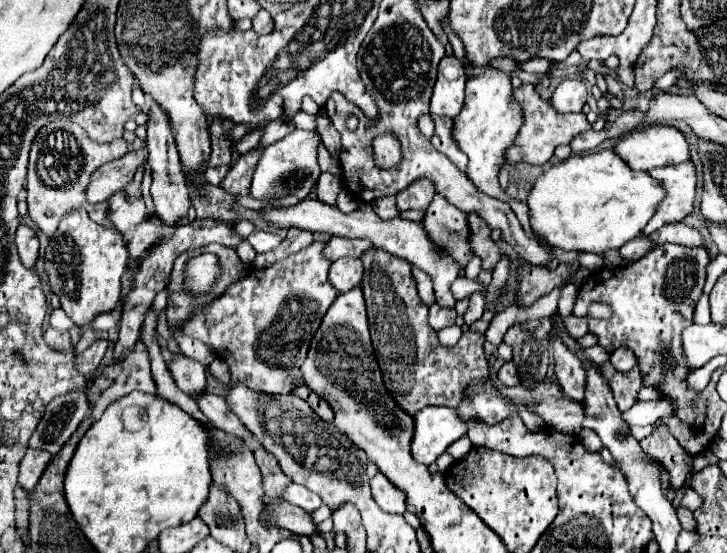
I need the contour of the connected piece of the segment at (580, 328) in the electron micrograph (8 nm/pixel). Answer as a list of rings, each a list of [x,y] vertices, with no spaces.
[[[570,314],[568,318],[564,318],[564,324],[566,324],[566,330],[570,332],[570,336],[574,336],[574,338],[582,338],[584,334],[588,334],[586,318],[578,320],[578,318],[574,318],[574,316]]]

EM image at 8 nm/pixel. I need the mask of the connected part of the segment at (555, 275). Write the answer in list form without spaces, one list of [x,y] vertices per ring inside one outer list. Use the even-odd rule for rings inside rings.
[[[560,264],[556,270],[546,270],[542,266],[524,266],[518,296],[522,296],[524,306],[530,306],[536,298],[552,292],[556,286],[564,284],[572,276],[570,264]]]

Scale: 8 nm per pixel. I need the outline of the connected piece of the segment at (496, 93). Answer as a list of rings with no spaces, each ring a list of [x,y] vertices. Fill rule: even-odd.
[[[488,68],[478,78],[470,78],[466,82],[464,108],[454,118],[454,124],[456,124],[454,138],[458,140],[460,148],[468,154],[468,160],[470,160],[466,174],[476,184],[476,188],[486,192],[488,196],[494,196],[494,198],[500,198],[500,200],[508,202],[526,234],[536,239],[546,251],[553,252],[553,248],[546,241],[540,239],[531,229],[528,206],[518,200],[510,200],[510,196],[506,196],[498,186],[498,172],[500,172],[500,168],[504,164],[506,150],[510,146],[514,146],[514,140],[516,140],[516,136],[518,136],[518,132],[520,132],[522,124],[524,124],[522,106],[514,98],[514,88],[512,88],[510,76],[506,72],[502,72],[502,70]]]

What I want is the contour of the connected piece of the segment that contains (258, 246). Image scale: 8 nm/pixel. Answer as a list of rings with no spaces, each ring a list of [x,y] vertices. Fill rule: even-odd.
[[[254,230],[250,236],[248,236],[248,242],[252,244],[252,248],[256,252],[268,252],[268,250],[274,250],[276,246],[280,246],[282,238],[274,232],[264,232],[264,230]]]

